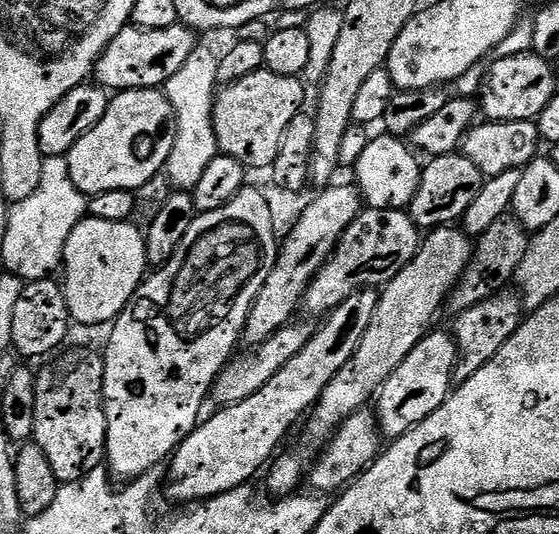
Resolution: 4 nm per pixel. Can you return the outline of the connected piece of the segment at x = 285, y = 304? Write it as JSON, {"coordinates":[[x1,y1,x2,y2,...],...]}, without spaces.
{"coordinates":[[354,186,327,187,303,212,295,223,295,228,282,240,279,256,273,273,265,281,257,301,251,306,247,318,247,327,243,339,251,345,264,343,270,335,292,322,294,313,301,307,301,300,306,296,307,285,319,274,327,263,327,258,335,251,335,245,345,233,345,229,359,216,361,196]]}

